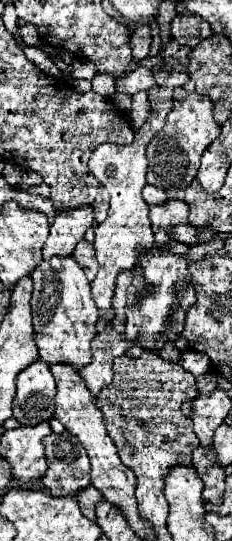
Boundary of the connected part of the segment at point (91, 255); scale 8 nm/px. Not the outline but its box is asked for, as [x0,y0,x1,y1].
[71,240,97,282]

